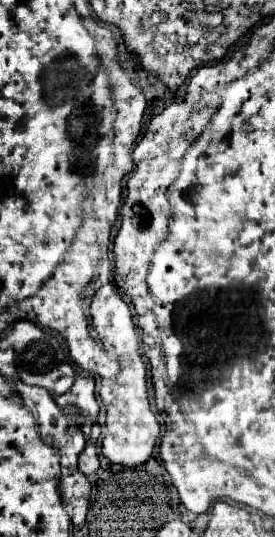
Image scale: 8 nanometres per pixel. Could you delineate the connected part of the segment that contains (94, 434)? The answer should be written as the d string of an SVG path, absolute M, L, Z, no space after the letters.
M93 425L93 431L91 431L91 437L87 441L87 447L85 451L79 455L79 469L81 473L85 475L91 475L99 469L99 457L97 457L97 439L99 439L99 425Z

